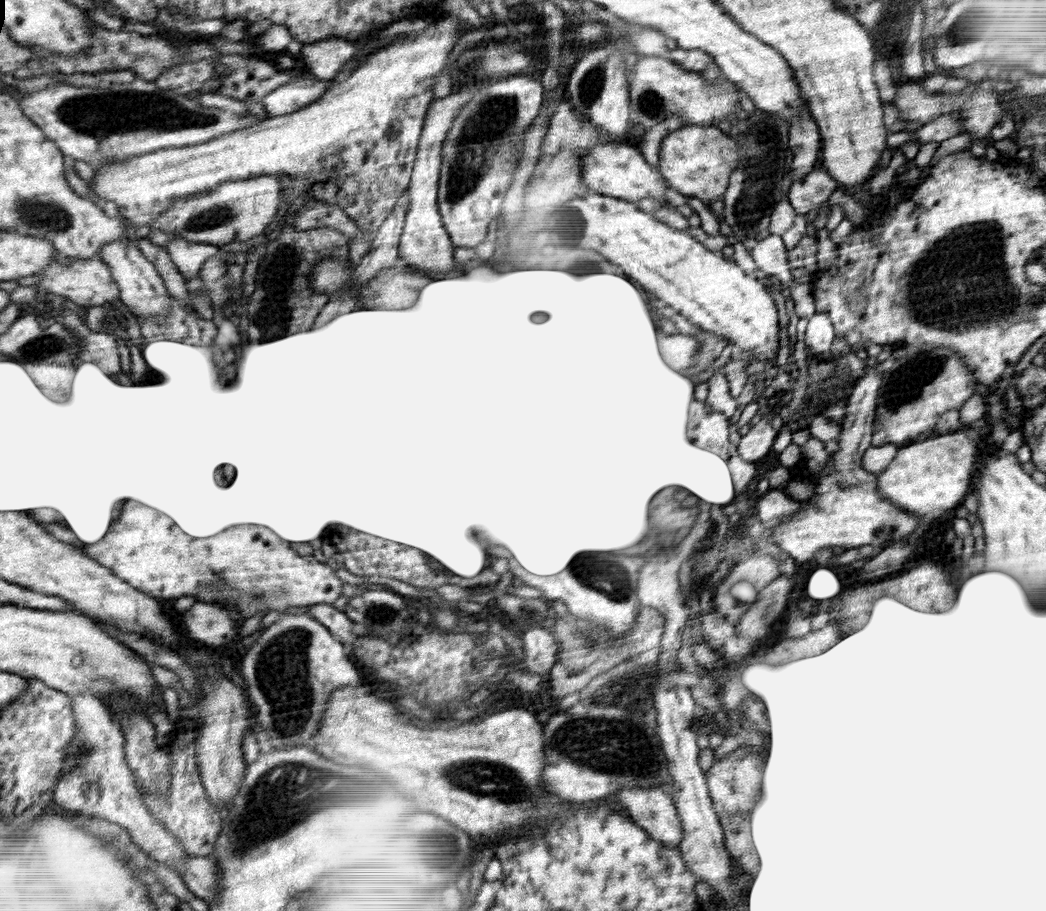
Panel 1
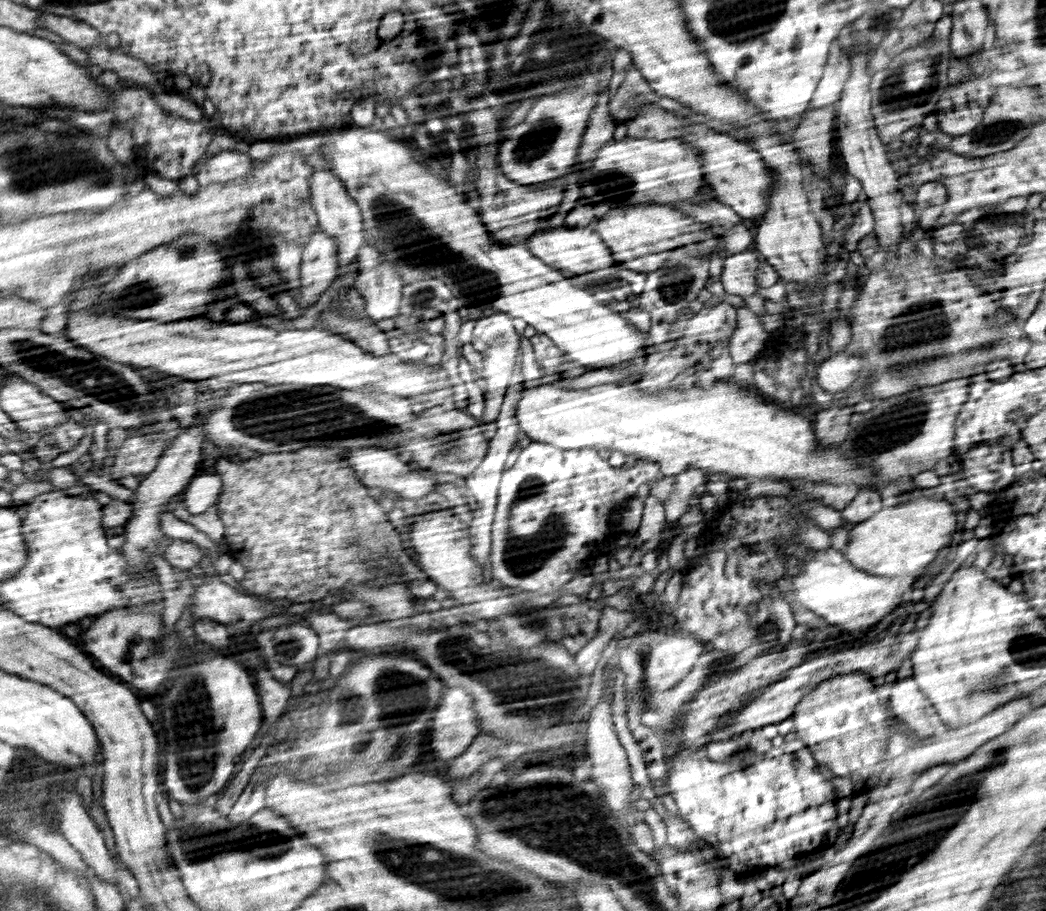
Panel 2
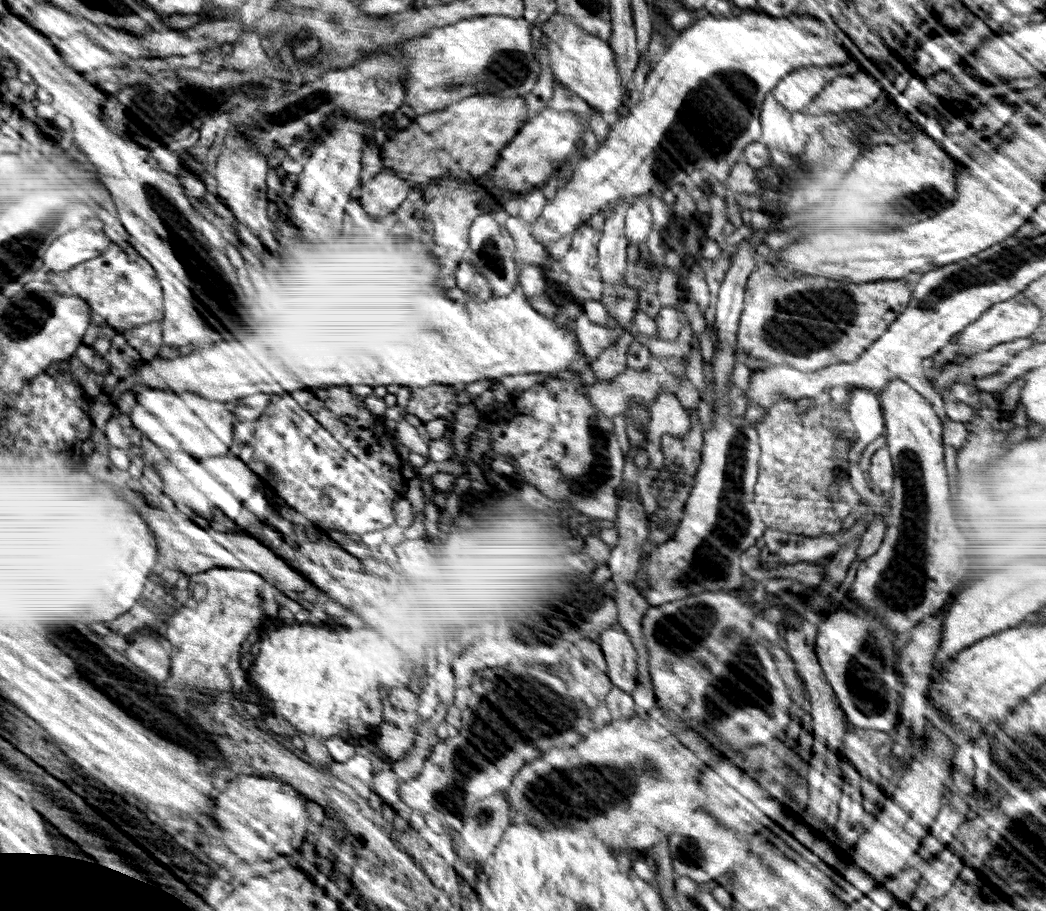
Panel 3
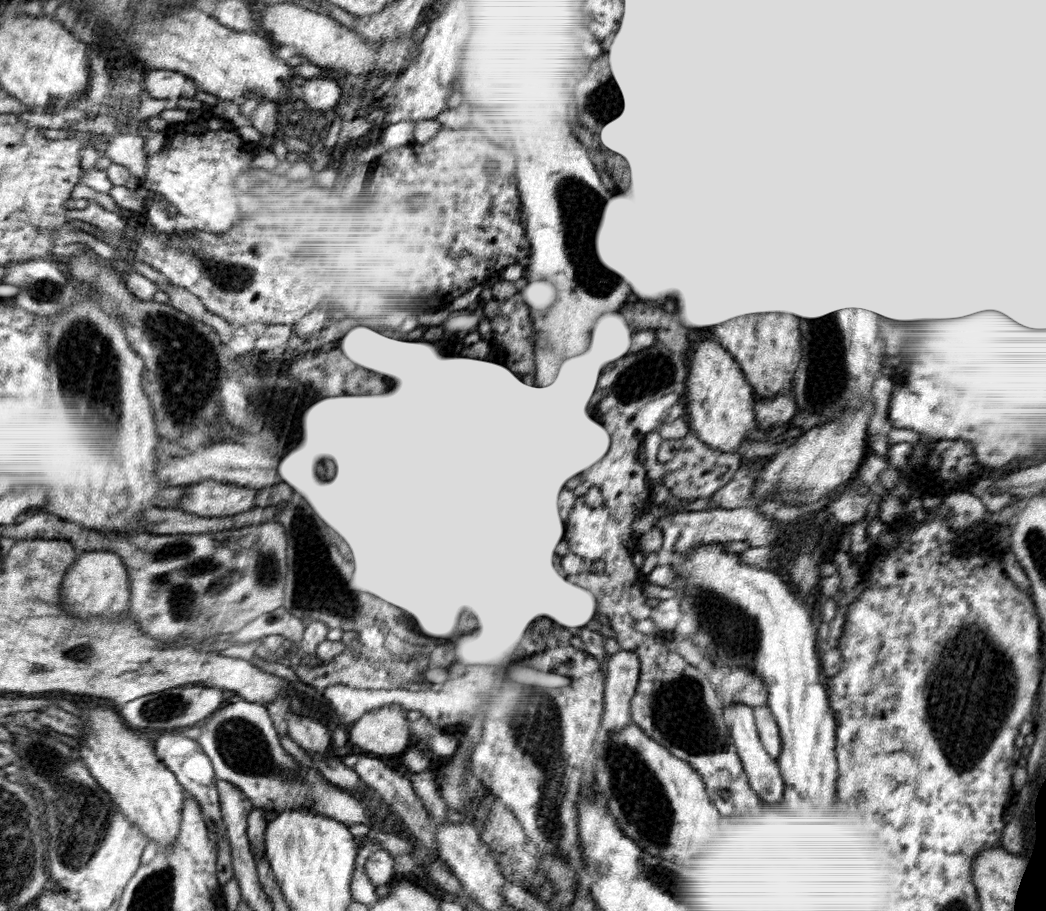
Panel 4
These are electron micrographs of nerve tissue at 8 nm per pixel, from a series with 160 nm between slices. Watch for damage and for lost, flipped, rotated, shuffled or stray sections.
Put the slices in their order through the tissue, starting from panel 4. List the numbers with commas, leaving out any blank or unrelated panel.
4, 3, 2, 1

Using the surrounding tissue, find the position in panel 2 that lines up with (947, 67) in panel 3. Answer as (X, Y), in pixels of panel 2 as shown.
(177, 131)

